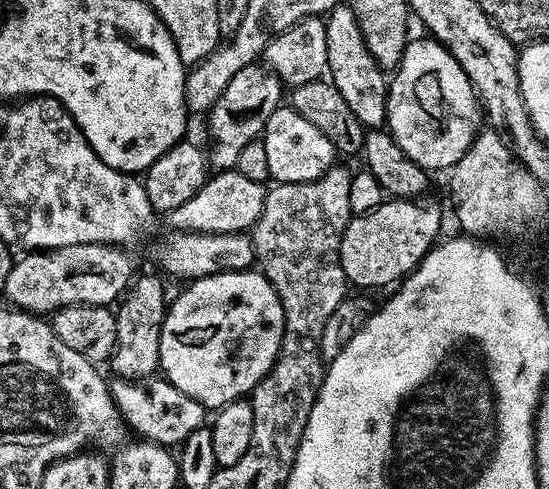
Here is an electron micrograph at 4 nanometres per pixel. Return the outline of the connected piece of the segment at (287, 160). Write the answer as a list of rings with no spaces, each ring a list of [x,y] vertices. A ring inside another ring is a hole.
[[[289,105],[278,107],[276,113],[268,117],[268,125],[260,138],[264,141],[268,173],[274,183],[316,181],[327,169],[335,166],[336,152],[332,141],[328,141],[328,137],[324,137],[324,133],[316,129],[316,125],[304,121],[304,117],[300,117],[300,113],[296,113]]]

